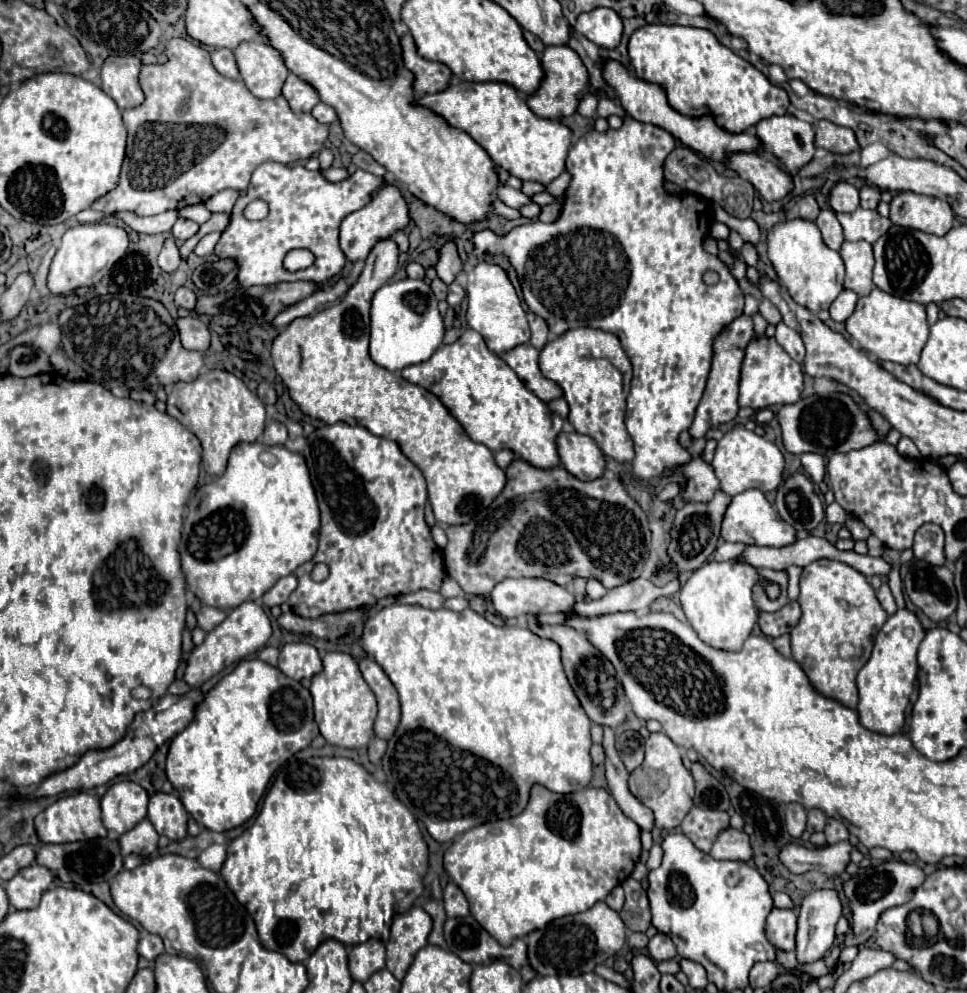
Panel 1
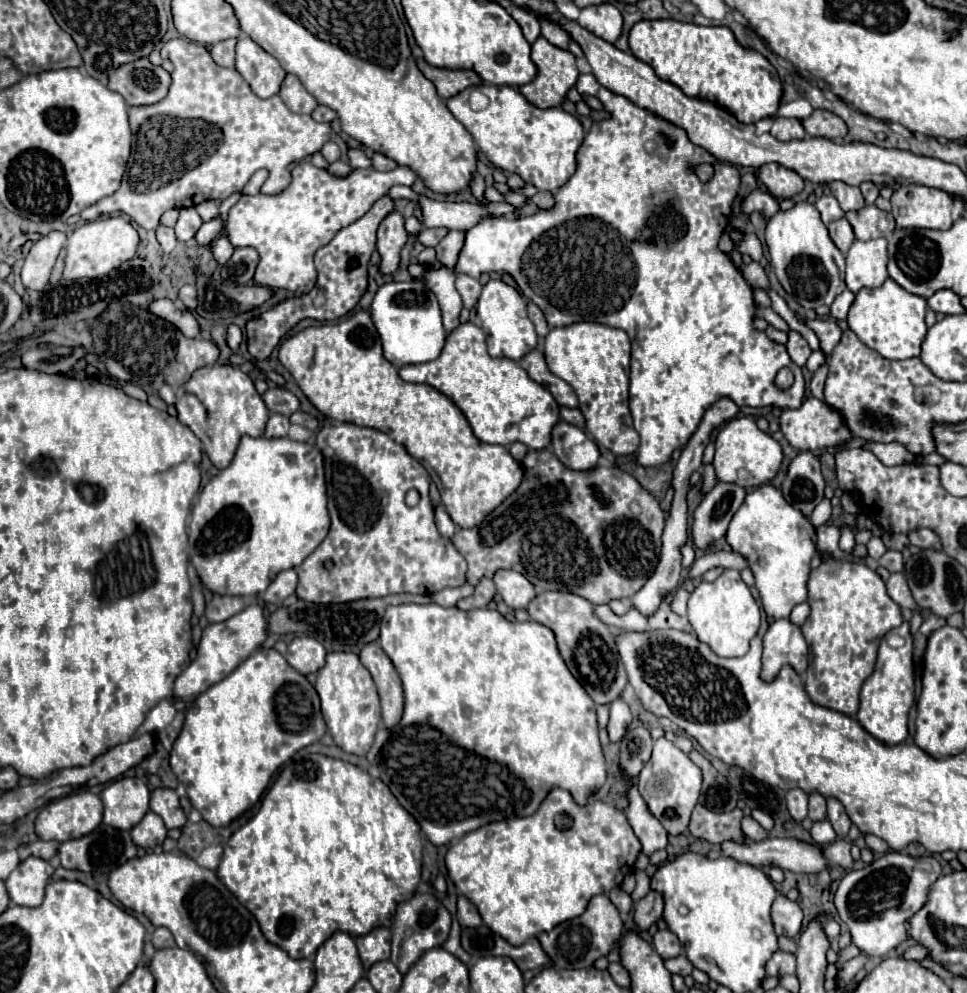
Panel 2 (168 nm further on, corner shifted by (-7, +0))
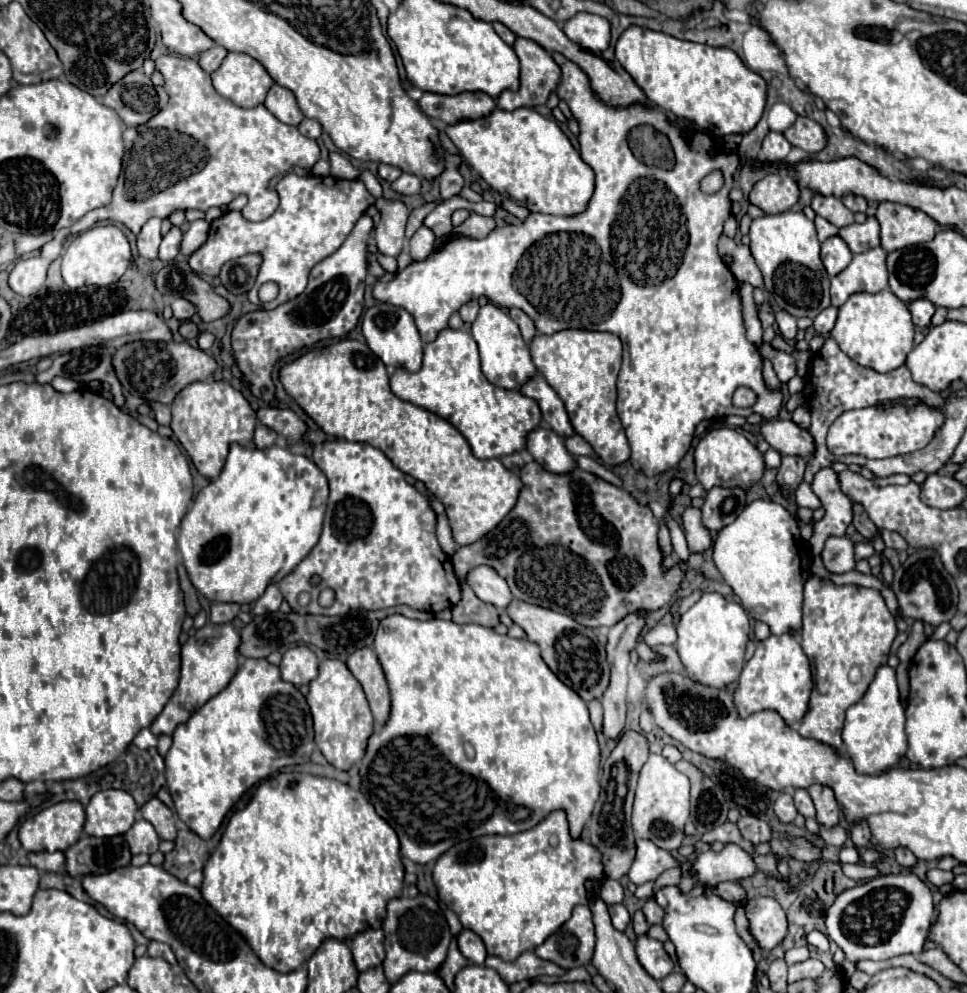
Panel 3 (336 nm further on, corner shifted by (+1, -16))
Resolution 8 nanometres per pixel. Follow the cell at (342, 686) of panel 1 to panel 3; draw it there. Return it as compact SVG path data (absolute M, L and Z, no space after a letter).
M324 660L320 664L320 674L310 682L310 692L306 696L312 718L314 718L314 740L324 758L338 770L350 770L366 754L368 738L374 732L372 712L366 704L362 686L352 676L348 666L340 660Z

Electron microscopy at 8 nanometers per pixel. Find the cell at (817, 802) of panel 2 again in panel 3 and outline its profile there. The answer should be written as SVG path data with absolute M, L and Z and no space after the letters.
M796 790L794 792L794 804L796 804L796 810L804 818L814 818L816 816L816 810L814 810L814 804L812 804L812 798L810 798L808 790Z

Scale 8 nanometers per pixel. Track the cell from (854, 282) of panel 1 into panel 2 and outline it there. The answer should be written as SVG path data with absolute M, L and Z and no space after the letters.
M886 238L868 242L856 240L846 254L846 286L850 292L860 288L878 288L888 278Z

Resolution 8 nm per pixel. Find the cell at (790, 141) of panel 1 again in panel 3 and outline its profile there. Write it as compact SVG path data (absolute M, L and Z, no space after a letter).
M770 132L770 134L764 138L760 158L762 158L762 160L768 160L768 162L780 162L780 160L786 160L786 156L788 156L790 150L792 150L792 146L790 146L790 142L784 138L784 134Z

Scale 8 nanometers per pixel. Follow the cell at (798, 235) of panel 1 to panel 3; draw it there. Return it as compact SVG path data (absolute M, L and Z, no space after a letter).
M782 212L752 220L750 250L764 276L764 286L776 304L794 318L816 318L830 306L830 278L820 260L820 242L814 222L802 212Z

